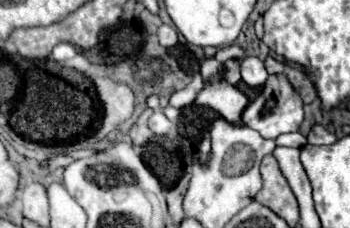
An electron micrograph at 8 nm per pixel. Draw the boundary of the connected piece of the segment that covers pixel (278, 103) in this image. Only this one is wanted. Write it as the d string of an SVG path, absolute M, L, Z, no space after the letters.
M284 75L268 77L268 81L264 85L264 91L252 103L248 103L248 107L242 111L242 123L246 127L258 131L264 139L276 139L282 133L298 131L302 119L304 119L302 101L300 101L300 97L296 95L296 91L292 89L292 85L288 83L288 79Z

